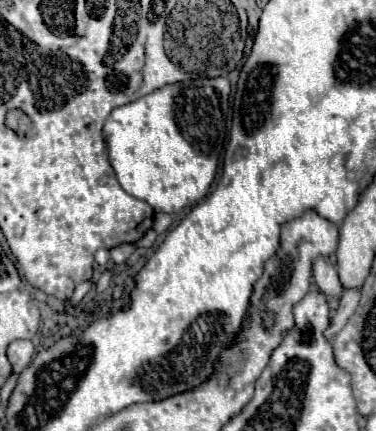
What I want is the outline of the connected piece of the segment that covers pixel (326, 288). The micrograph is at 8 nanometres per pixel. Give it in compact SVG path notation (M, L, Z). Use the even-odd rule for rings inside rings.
M319 257L315 261L313 277L315 277L315 283L321 289L321 293L325 293L329 297L339 297L343 293L343 285L339 281L337 267L327 257Z

